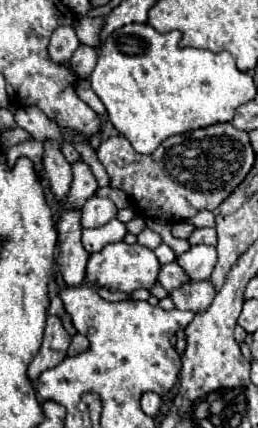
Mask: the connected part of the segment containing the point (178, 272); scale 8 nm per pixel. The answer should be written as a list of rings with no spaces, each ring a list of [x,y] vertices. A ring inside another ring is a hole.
[[[177,260],[169,262],[169,264],[163,264],[161,266],[161,274],[159,274],[159,284],[171,294],[173,290],[181,288],[183,284],[189,284],[191,278],[189,274],[183,272],[183,268],[177,264]]]

